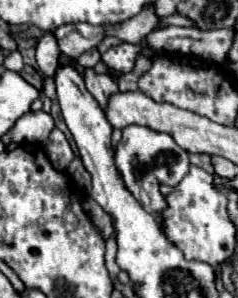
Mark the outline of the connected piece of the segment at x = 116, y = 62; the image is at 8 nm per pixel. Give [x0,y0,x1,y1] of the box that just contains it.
[101,44,153,74]

